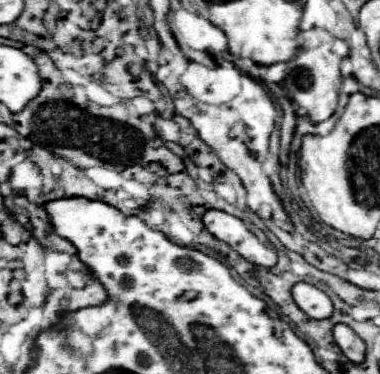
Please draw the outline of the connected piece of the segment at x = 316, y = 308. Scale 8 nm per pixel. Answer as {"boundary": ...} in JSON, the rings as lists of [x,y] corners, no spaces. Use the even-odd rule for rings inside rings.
{"boundary":[[[306,282],[294,284],[292,296],[294,296],[294,302],[298,304],[298,308],[314,320],[326,320],[334,314],[332,300],[320,288],[316,288],[312,284],[306,284]]]}

